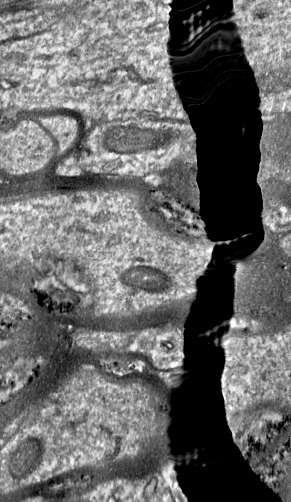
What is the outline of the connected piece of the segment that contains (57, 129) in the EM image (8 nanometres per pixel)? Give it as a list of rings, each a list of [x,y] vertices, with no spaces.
[[[47,115],[39,118],[41,125],[52,135],[57,144],[57,151],[68,149],[80,135],[80,122],[87,121],[82,117]]]

